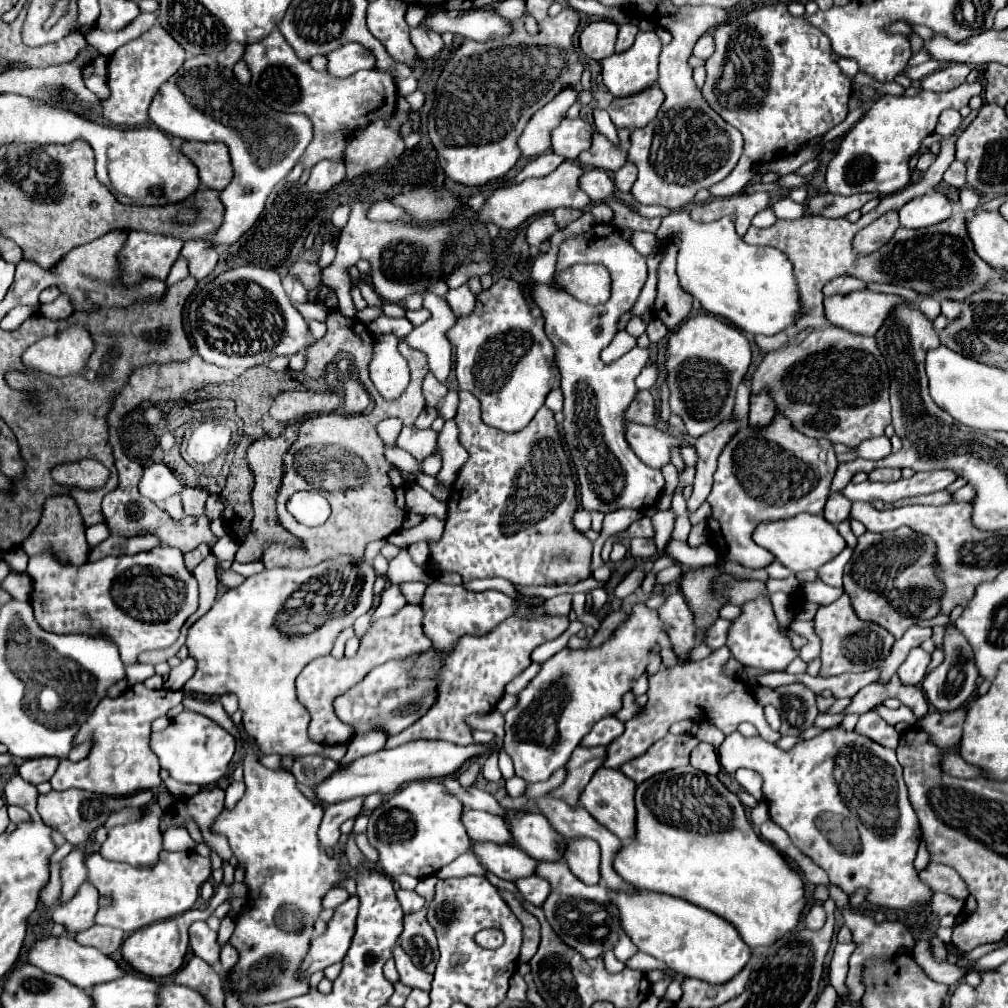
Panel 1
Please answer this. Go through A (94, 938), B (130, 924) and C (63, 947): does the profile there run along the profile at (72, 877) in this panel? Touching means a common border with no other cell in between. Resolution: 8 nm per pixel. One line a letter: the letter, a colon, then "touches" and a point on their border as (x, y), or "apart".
A: apart
B: touches (85, 867)
C: apart

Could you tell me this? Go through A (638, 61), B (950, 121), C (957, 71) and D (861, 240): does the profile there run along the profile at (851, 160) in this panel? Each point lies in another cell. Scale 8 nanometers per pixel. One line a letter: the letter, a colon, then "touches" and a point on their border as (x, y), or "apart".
A: apart
B: touches (939, 115)
C: touches (942, 91)
D: apart

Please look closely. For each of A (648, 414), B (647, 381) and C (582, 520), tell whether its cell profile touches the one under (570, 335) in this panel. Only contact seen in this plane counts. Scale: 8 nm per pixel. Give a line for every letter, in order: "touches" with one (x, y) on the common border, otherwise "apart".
A: touches (629, 405)
B: touches (637, 375)
C: touches (585, 508)

